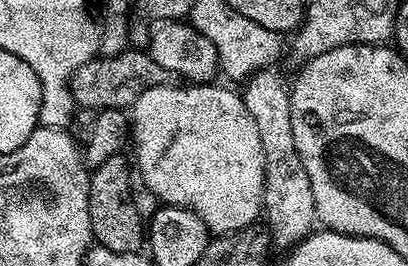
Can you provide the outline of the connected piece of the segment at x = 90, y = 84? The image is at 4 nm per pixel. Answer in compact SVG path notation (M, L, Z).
M128 49L117 56L94 57L88 63L84 63L78 71L73 74L69 87L73 90L73 100L78 108L104 109L106 107L119 107L122 109L132 108L133 102L147 89L152 87L175 87L178 86L179 77L170 69L163 69L158 62L154 61L150 54L141 49Z

